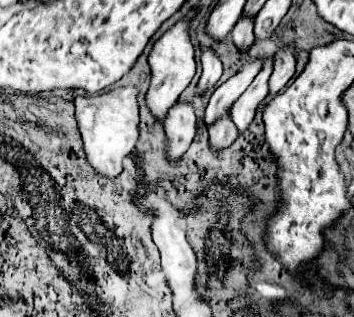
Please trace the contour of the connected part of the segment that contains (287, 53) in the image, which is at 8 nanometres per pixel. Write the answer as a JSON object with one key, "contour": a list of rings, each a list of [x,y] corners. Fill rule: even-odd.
{"contour":[[[283,47],[277,51],[275,63],[273,63],[273,73],[269,79],[269,95],[277,95],[293,77],[295,73],[295,57],[291,47]]]}

